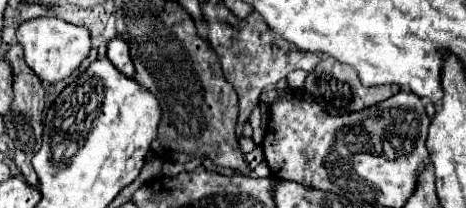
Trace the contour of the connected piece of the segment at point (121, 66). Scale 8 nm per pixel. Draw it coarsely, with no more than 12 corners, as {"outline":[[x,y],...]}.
{"outline":[[121,37],[107,43],[111,63],[133,77],[129,49]]}

